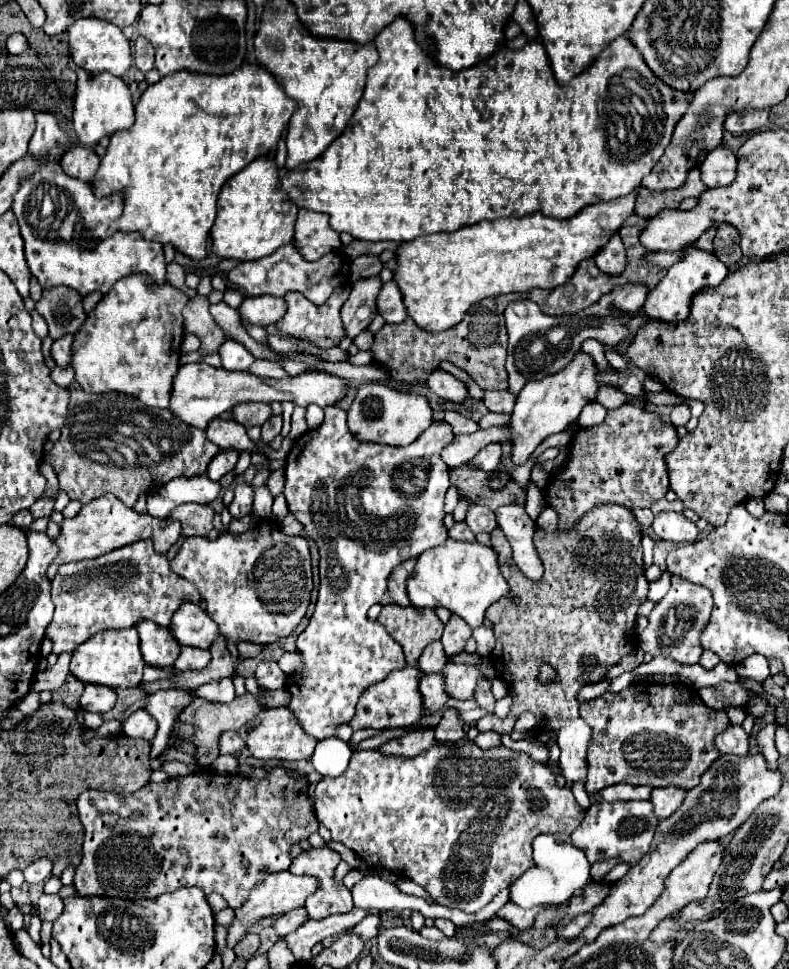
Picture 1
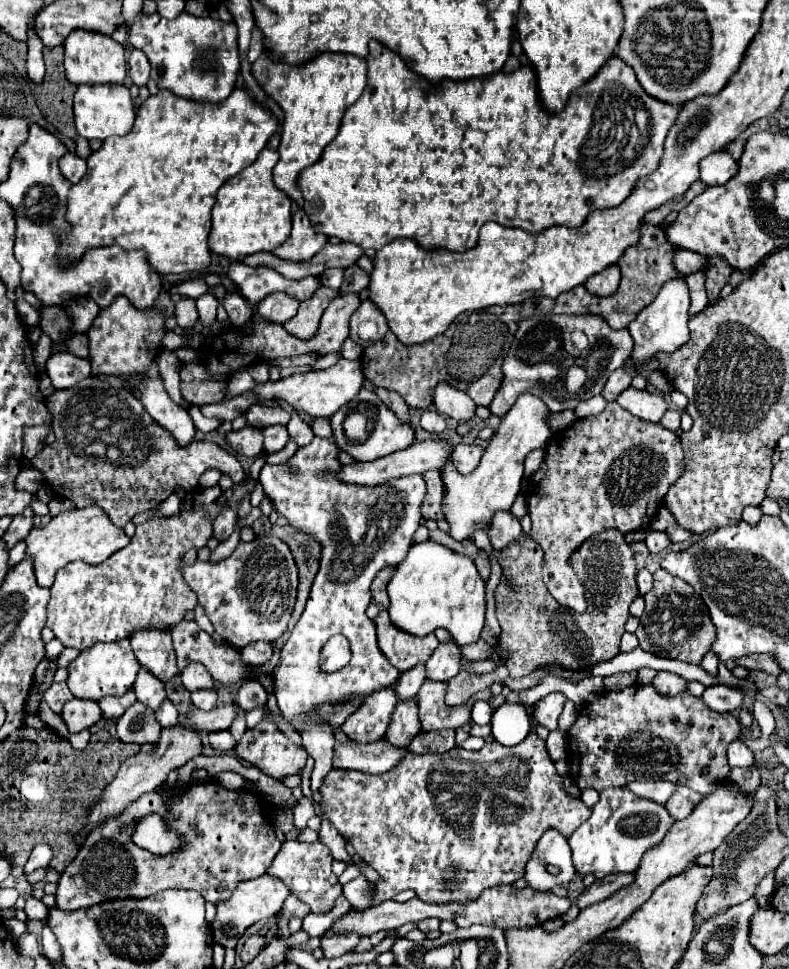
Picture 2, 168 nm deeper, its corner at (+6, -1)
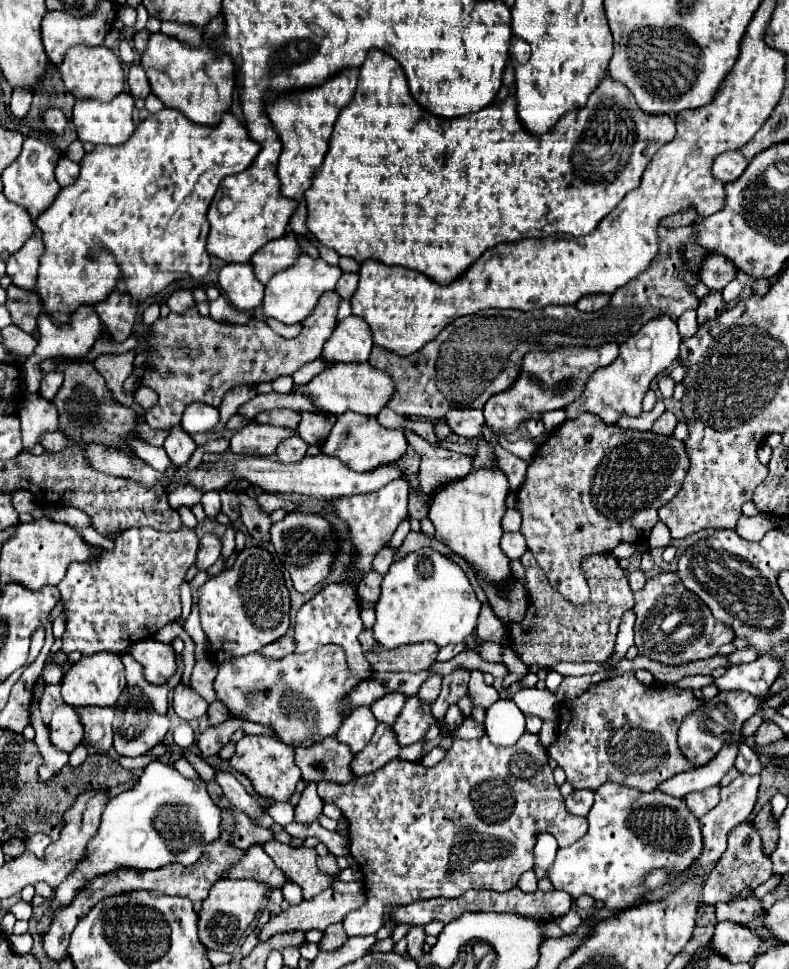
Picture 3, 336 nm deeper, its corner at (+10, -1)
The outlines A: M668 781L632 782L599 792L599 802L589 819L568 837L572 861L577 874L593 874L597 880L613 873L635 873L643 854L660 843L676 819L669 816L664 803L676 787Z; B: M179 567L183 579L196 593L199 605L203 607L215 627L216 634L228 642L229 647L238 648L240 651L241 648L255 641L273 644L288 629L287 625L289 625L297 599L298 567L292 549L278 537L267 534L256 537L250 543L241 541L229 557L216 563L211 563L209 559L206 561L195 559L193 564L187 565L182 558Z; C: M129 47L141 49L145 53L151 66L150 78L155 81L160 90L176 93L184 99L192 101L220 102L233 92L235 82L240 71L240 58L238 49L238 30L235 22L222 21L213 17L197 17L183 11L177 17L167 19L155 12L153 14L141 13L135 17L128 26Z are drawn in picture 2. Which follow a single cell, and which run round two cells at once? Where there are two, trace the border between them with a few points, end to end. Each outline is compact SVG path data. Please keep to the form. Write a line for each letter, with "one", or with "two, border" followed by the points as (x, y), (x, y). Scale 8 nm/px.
A: two, border (623, 788), (630, 790), (638, 796), (643, 796), (663, 804)
B: one
C: one

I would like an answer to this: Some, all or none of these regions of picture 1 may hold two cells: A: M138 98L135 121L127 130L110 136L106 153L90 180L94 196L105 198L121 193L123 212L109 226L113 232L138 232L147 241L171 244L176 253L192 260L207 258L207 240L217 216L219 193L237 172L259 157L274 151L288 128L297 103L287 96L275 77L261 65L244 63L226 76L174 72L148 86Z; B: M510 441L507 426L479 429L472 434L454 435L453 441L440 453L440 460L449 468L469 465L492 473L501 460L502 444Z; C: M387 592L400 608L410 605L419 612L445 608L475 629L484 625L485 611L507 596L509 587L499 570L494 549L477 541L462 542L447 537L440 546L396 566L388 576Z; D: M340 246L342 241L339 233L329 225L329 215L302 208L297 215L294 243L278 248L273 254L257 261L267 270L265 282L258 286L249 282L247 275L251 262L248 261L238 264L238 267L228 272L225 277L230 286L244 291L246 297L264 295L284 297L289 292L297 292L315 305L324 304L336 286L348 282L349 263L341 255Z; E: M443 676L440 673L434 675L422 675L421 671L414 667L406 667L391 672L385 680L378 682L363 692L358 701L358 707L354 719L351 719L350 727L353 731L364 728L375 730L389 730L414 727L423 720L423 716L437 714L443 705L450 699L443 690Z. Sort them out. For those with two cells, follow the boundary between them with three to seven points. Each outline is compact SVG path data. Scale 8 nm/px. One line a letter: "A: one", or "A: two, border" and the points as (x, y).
A: one
B: two, border (502, 443), (487, 443), (467, 462), (468, 464)
C: two, border (416, 559), (412, 572), (405, 581), (405, 591), (409, 604)
D: two, border (294, 243), (296, 250), (308, 260), (317, 259), (329, 252), (339, 251)
E: two, border (421, 674), (417, 688), (419, 697), (422, 700), (421, 713), (423, 715)

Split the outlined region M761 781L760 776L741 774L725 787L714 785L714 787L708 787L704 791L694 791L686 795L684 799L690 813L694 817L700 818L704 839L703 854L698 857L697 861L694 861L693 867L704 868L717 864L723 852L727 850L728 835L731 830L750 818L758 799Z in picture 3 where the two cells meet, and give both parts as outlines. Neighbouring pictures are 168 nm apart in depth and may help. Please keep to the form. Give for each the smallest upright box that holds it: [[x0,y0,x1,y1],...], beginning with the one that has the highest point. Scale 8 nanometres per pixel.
[[693,774,761,867],[684,785,721,818]]

